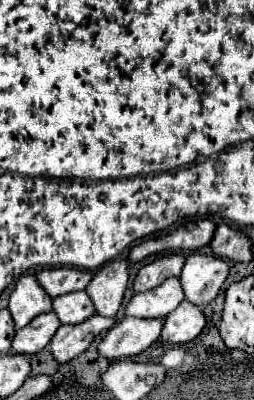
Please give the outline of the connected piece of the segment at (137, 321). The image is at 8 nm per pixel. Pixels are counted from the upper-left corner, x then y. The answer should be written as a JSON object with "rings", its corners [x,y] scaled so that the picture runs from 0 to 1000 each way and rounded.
{"rings":[[[508,795],[453,810],[390,855],[390,885],[413,895],[531,890],[610,860],[642,825],[642,795]]]}

